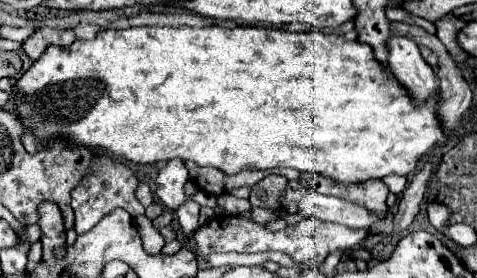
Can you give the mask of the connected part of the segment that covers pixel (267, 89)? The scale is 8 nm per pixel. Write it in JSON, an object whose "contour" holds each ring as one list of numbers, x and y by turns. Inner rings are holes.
{"contour":[[142,26,142,28,122,28,122,30,102,30,92,40,74,40,70,46,48,46,44,54,16,80,16,116,24,126,22,144,26,152,36,154,52,146,56,140,68,144,68,148,86,146,102,148,112,156,122,156,136,164,156,164,172,158,192,160,198,166,212,166,226,174,240,174,244,170,270,170,270,168,296,168,300,172,312,172,336,182,364,182,370,178,384,178,390,174,408,176,416,170,418,158,426,156,434,146,444,144,446,136,436,118,436,98,428,100,426,106,416,106,410,102,406,90,400,82,386,72,386,68,374,58,374,52,368,44,358,40,346,42,336,34,322,34,320,30,310,32,286,32,278,28,260,28,260,26]]}

